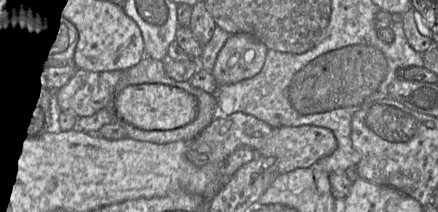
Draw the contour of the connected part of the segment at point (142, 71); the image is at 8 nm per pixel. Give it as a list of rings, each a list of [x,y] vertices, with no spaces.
[[[144,56],[137,65],[123,71],[114,88],[114,100],[116,95],[125,87],[145,83],[177,87],[175,86],[175,81],[172,81],[172,78],[165,71],[165,61]]]

